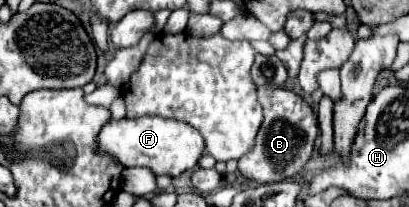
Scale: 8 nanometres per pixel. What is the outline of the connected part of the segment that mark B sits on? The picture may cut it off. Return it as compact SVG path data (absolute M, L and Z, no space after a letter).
M258 88L258 98L264 108L264 122L256 136L256 146L238 162L238 170L246 180L254 182L280 182L298 176L308 164L316 138L318 138L318 118L312 106L298 94L286 88Z

